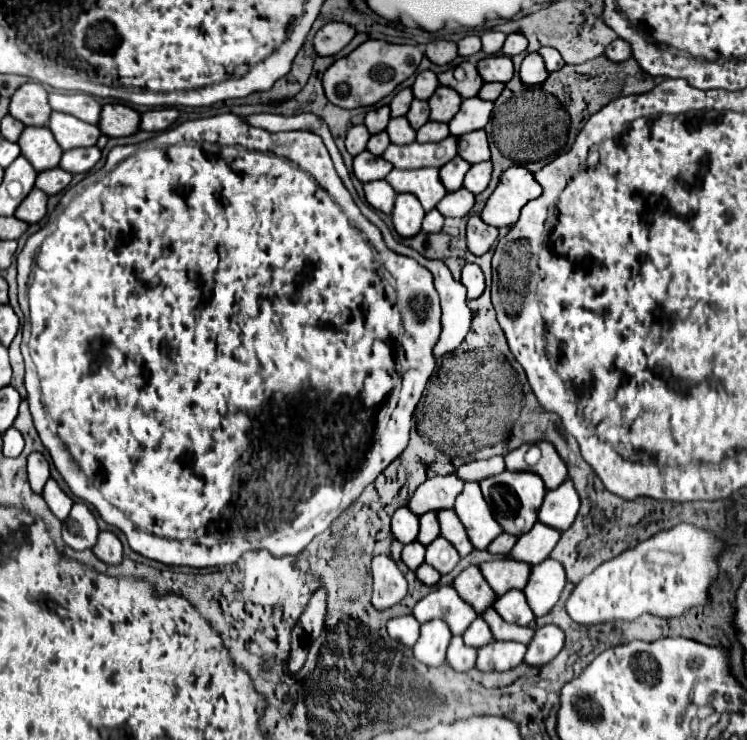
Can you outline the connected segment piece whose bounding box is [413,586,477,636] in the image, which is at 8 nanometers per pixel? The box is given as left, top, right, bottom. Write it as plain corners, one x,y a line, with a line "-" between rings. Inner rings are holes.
441,586
439,590
433,590
423,600
419,600
413,608
413,616
419,622
429,622
433,618
441,618
449,624
451,634
463,634
467,626
477,618
477,612
459,598
459,594
453,590
453,586

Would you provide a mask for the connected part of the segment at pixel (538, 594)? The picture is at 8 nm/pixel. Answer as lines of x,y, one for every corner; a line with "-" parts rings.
543,560
537,566
531,566
529,582
523,588
529,608
535,616
545,616
555,602
559,600
565,586
565,570
557,560

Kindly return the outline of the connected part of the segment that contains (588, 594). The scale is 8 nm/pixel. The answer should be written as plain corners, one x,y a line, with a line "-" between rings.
679,524
667,532
659,532
653,538
637,544
633,550
623,552
621,556
605,562
593,574
583,578
571,592
565,602
565,610
577,624
599,624
609,620
635,620
641,614
649,612
661,618
681,616
691,606
701,606
707,602
709,584
717,576
717,554
723,550
723,542
707,530
699,530
691,524

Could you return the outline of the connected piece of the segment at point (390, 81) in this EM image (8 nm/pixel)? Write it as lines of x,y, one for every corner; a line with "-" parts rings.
367,40
359,48
355,48
349,56
337,60
325,74
323,74
323,88
335,106
341,108
359,108
359,106
373,106
391,94
401,82
405,82
423,58
423,50
419,46
401,46
401,44
387,44
383,40

